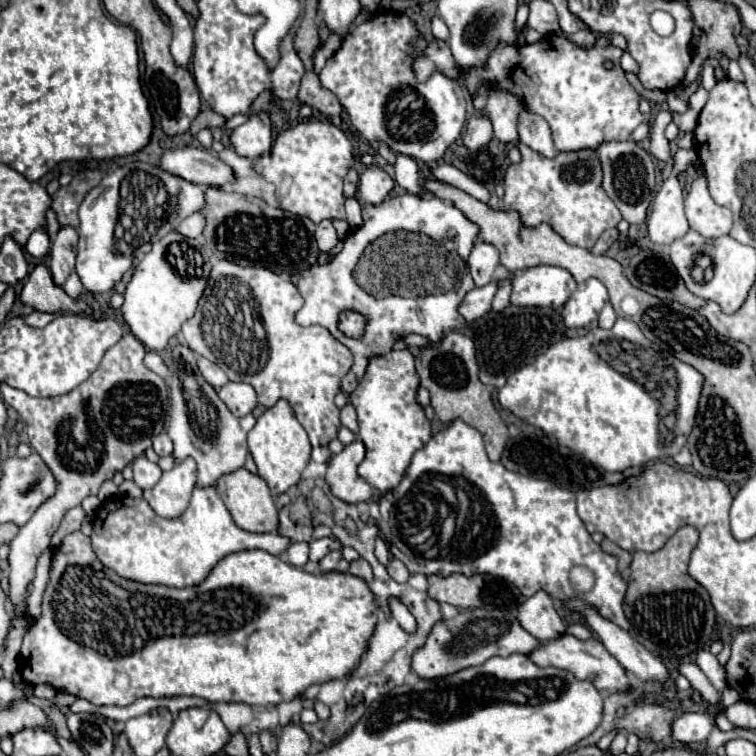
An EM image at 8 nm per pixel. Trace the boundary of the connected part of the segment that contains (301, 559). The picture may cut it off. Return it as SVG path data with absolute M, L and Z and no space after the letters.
M299 542L299 544L291 544L289 546L289 562L297 568L303 568L307 562L307 554L309 554L309 544Z

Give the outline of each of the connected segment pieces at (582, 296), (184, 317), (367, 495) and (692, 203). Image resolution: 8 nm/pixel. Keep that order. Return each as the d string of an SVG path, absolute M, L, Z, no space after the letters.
M591 278L581 284L573 296L569 298L567 306L563 306L563 318L567 328L585 328L593 320L597 320L603 306L609 302L607 288L597 280Z
M169 232L165 238L153 244L153 250L135 268L135 274L125 290L125 302L121 314L133 336L147 350L165 350L171 338L181 330L197 308L197 302L207 286L209 278L209 252L195 240L181 236L179 232Z
M355 440L353 444L345 446L341 454L335 454L327 464L327 484L331 494L347 504L361 504L373 498L373 488L359 478L357 466L365 456L365 446Z
M695 172L691 190L685 198L685 214L689 226L695 228L705 238L719 238L731 230L731 210L717 206L707 190L707 180L703 172Z

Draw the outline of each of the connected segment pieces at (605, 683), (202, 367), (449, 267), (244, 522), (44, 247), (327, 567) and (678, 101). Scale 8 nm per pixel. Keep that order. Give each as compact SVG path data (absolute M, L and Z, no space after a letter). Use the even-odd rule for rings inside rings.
M563 634L557 640L549 640L543 642L533 654L529 654L531 660L537 666L557 666L557 668L565 668L569 672L575 674L575 678L593 678L597 690L609 690L609 692L631 692L629 688L629 678L627 678L627 670L607 652L607 648L597 640L597 638L589 638L589 640L579 640L571 634Z
M197 358L197 366L199 366L199 372L203 374L203 378L205 378L215 390L219 390L221 386L225 386L225 384L229 382L227 374L225 374L215 362L211 362L211 360L207 360L207 358Z
M389 196L381 204L365 204L363 224L345 238L343 250L329 264L313 266L301 276L297 288L305 306L297 312L295 320L301 326L325 326L355 358L341 382L343 392L351 394L361 382L369 358L387 354L399 338L415 332L435 344L447 332L467 326L467 320L457 308L475 286L467 270L467 256L477 236L477 224L467 220L461 210L435 196ZM447 236L455 236L455 254L439 244L439 240ZM347 308L367 314L371 320L361 338L347 338L337 330L337 316Z
M241 468L241 470L221 478L221 482L217 482L217 494L225 502L227 510L233 516L233 522L239 528L243 528L247 532L277 532L277 528L279 528L277 508L275 508L271 492L269 492L269 486L261 476L255 476L255 474L247 472L245 468Z
M43 228L35 230L31 234L31 238L29 238L29 242L25 244L25 250L35 258L43 258L49 252L49 236L47 236L47 232Z
M333 550L319 560L319 570L321 572L347 572L349 562L341 556L341 550Z
M669 92L669 94L667 94L667 104L669 104L669 110L671 110L673 114L687 110L687 102L685 102L683 98L679 98L675 92Z

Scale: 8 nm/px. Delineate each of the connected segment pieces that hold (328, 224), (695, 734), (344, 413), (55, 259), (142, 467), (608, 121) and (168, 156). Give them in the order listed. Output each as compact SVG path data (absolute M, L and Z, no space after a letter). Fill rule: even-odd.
M323 220L323 222L317 224L315 240L317 240L317 246L319 246L321 252L329 252L337 244L339 238L337 238L337 232L335 232L331 220Z
M685 712L673 722L673 738L679 742L705 742L713 730L711 720L703 712Z
M347 404L343 410L341 410L341 424L345 428L349 428L353 434L357 434L359 426L357 426L357 414L355 414L355 408L351 404Z
M61 228L51 244L51 278L57 286L63 286L69 274L75 270L77 256L77 232L75 228Z
M145 456L135 458L131 468L133 468L133 482L143 490L153 488L161 478L161 468L157 464L149 462Z
M547 34L537 44L525 46L497 46L489 56L487 68L463 70L463 80L473 92L477 84L487 84L491 88L507 90L523 100L523 104L541 114L553 132L555 148L581 150L597 148L605 138L629 140L631 132L641 124L649 122L651 116L639 112L639 94L625 80L619 66L623 50L613 48L609 38L599 38L589 50L571 44L565 38ZM605 60L613 60L615 68L605 68Z
M193 146L165 150L161 154L159 168L179 178L185 178L187 182L217 188L225 186L235 178L233 170L225 162L221 162L215 154Z

